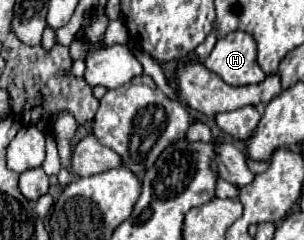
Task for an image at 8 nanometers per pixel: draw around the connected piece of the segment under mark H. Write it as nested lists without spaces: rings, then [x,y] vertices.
[[[244,31],[218,39],[204,65],[228,85],[260,83],[266,77],[256,61],[256,43]]]

